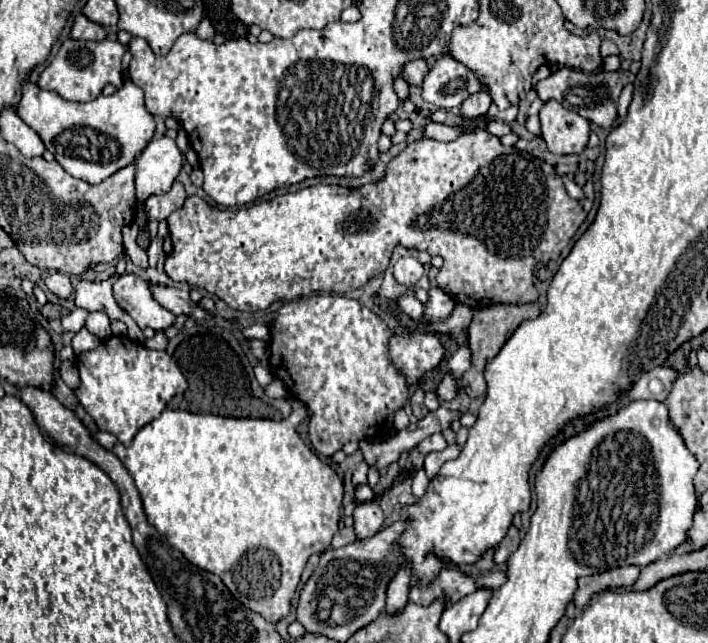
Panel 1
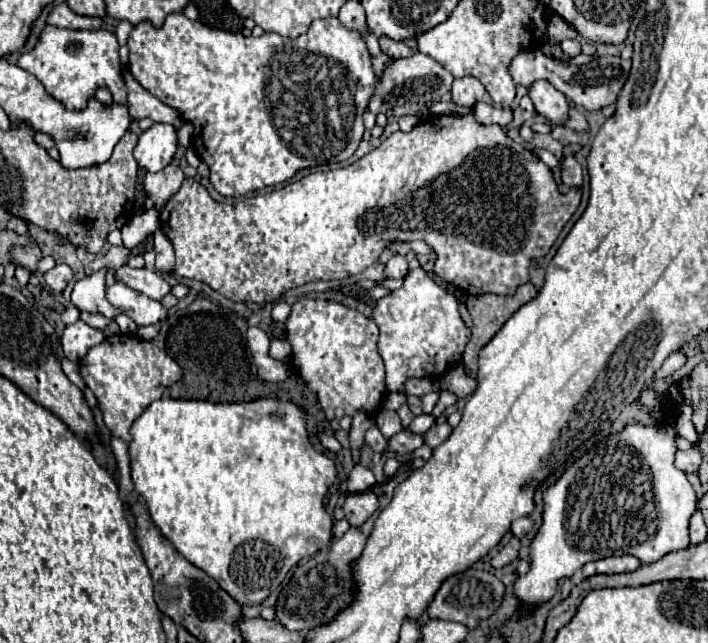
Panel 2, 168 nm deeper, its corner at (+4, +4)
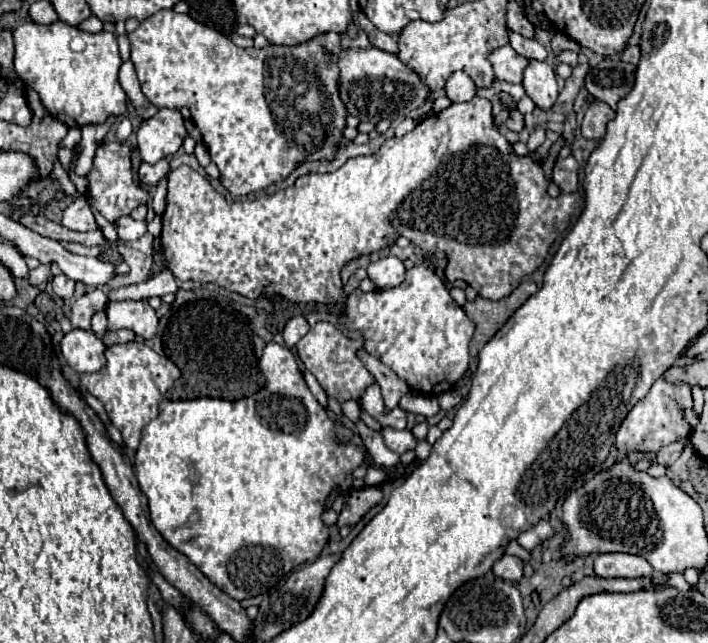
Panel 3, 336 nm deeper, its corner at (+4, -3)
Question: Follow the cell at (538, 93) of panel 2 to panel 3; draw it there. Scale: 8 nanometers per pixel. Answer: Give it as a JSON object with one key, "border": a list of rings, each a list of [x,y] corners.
{"border":[[[529,59],[529,65],[523,73],[523,87],[539,109],[551,109],[559,95],[553,65],[547,61]]]}

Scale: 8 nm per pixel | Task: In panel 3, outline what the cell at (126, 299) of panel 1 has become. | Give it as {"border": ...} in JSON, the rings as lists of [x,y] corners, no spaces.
{"border":[[[109,301],[109,331],[129,329],[143,339],[151,339],[157,331],[157,315],[147,301]]]}

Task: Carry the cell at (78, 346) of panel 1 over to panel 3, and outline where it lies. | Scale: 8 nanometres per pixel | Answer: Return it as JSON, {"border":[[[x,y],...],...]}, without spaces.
{"border":[[[69,331],[61,341],[61,351],[77,373],[95,373],[105,367],[105,345],[91,331]]]}

